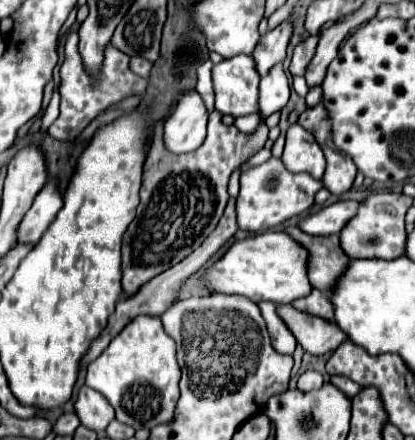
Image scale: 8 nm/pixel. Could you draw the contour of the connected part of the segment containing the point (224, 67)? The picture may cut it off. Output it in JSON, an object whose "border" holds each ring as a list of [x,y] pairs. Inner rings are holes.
{"border":[[[236,55],[224,59],[212,69],[216,110],[222,115],[248,115],[258,113],[258,81],[256,63],[252,55]]]}

